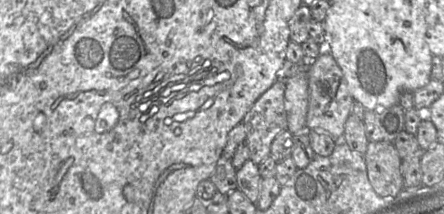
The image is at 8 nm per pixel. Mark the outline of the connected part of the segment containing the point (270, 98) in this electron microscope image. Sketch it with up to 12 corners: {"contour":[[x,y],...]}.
{"contour":[[274,82],[243,118],[259,165],[287,129],[285,84]]}

